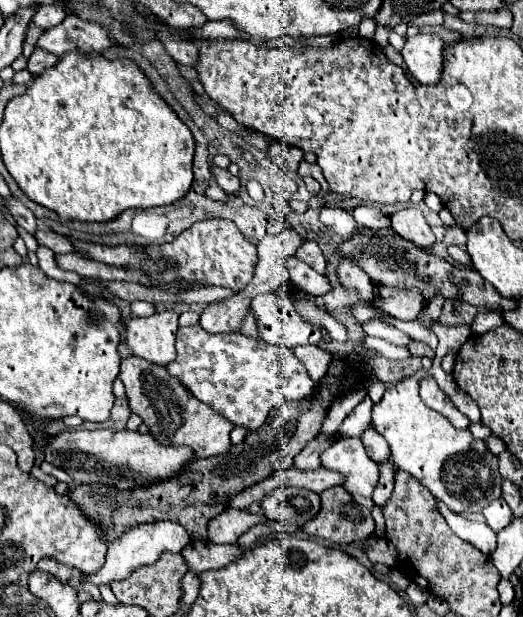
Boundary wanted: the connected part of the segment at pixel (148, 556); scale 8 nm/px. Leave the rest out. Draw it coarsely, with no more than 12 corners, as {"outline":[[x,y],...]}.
{"outline":[[175,522],[141,524],[108,545],[99,586],[179,554],[189,536]]}

